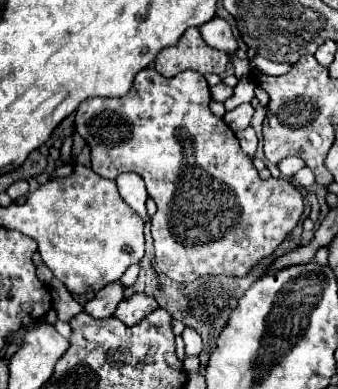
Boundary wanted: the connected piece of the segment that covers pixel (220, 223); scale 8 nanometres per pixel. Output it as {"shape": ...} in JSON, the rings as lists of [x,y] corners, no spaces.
{"shape":[[[147,67],[143,71],[137,73],[135,83],[131,87],[131,91],[123,97],[117,99],[103,99],[103,97],[89,97],[85,99],[79,109],[77,109],[77,131],[79,135],[89,143],[91,147],[91,167],[97,175],[105,177],[105,179],[117,179],[121,173],[125,171],[133,171],[137,175],[143,177],[145,185],[147,185],[147,193],[149,197],[155,201],[157,205],[157,213],[151,217],[151,235],[155,241],[155,257],[157,257],[157,267],[173,281],[177,283],[193,283],[199,277],[205,275],[225,275],[225,277],[247,277],[253,267],[257,267],[265,257],[269,257],[281,243],[283,239],[297,227],[297,223],[301,221],[303,215],[303,195],[299,191],[299,187],[295,187],[291,181],[287,179],[267,179],[263,181],[253,165],[253,157],[245,155],[239,147],[239,141],[235,137],[235,133],[225,125],[223,119],[215,117],[209,109],[209,101],[211,101],[211,93],[209,93],[209,83],[201,73],[195,71],[185,71],[175,75],[173,79],[167,79],[163,75],[159,75],[153,67]]]}

